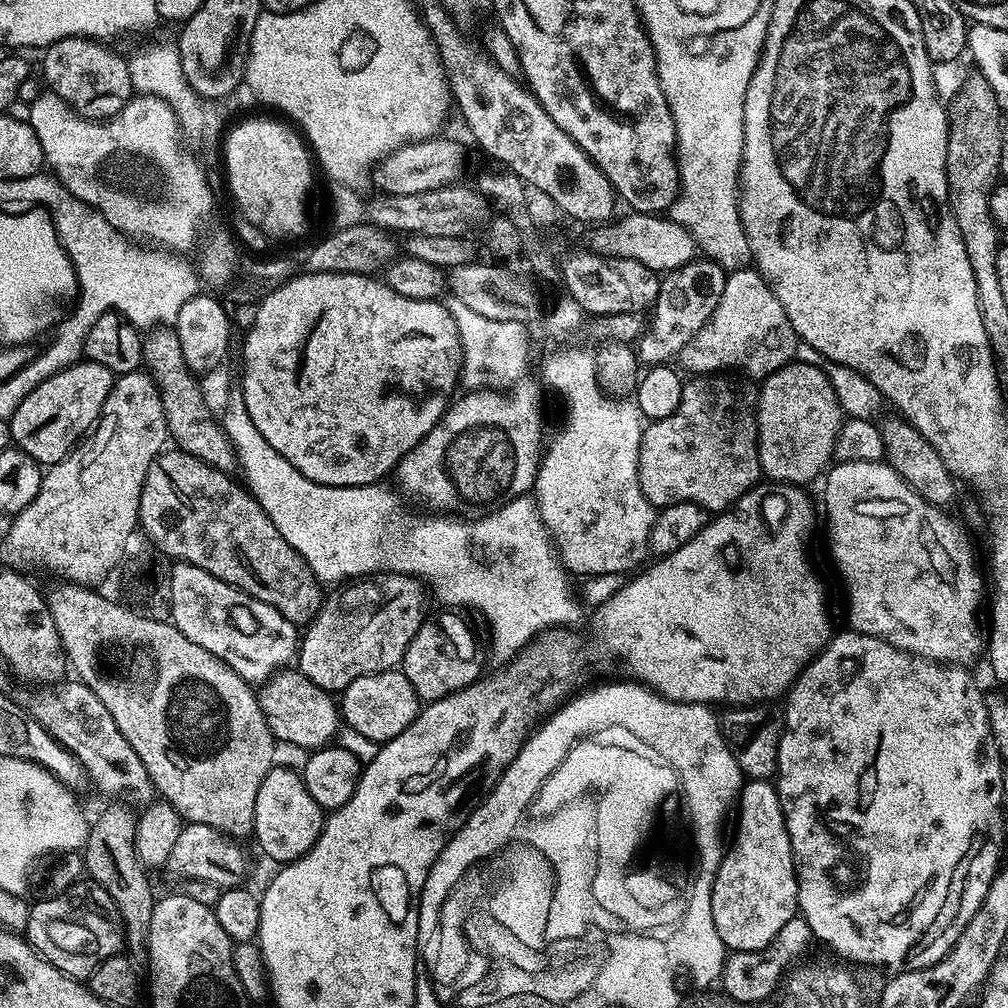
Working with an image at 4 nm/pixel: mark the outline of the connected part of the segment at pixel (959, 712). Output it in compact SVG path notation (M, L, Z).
M845 630L845 632L838 633L837 636L835 633L829 639L823 650L801 670L800 675L797 676L795 682L792 683L792 687L786 693L786 699L783 701L785 704L784 712L782 711L782 731L780 733L774 783L776 792L780 796L782 814L786 822L786 830L790 834L790 846L794 854L796 881L798 882L798 902L800 903L798 912L810 926L813 937L817 941L821 940L822 943L829 944L832 947L830 948L831 951L845 961L852 961L854 964L871 965L873 968L887 970L892 974L918 970L938 962L952 949L954 942L958 942L962 930L966 930L970 918L974 918L978 906L982 906L982 902L988 893L990 882L1001 867L1000 843L1004 840L1004 768L1006 768L1006 764L1005 761L1000 759L1000 751L996 745L996 739L990 730L988 707L984 701L985 693L983 691L980 692L975 678L964 668L967 667L953 666L948 662L937 662L935 660L927 660L922 656L913 656L911 652L903 652L901 648L896 648L890 642L880 640L876 636L867 636L861 632Z

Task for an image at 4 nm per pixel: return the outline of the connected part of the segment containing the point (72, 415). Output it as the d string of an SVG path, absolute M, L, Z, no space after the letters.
M91 362L69 364L67 368L62 368L46 378L33 392L26 394L26 398L22 398L18 410L14 410L10 418L13 445L30 454L30 458L34 458L41 466L51 466L59 460L65 460L68 453L81 443L85 433L99 421L100 411L110 394L113 379L114 374L110 369Z

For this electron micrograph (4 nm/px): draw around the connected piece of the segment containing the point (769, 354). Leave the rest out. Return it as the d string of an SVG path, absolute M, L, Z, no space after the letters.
M745 266L733 269L725 277L714 314L680 351L678 364L688 374L714 374L734 368L742 370L741 373L749 379L762 380L793 361L799 343L799 336L772 288L757 270Z

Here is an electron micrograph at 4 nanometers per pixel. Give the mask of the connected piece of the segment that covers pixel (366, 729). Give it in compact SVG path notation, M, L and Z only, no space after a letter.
M402 670L359 676L346 686L338 700L342 720L351 731L370 738L377 746L392 740L416 720L422 701Z

